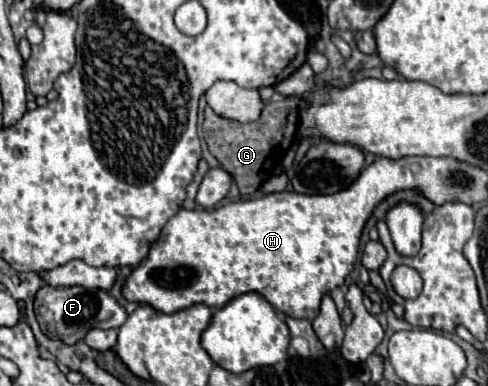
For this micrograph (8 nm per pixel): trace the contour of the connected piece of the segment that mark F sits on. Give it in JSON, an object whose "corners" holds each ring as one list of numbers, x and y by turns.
{"corners":[[42,287,36,295,36,305,48,309,52,313,52,323,48,323,48,329,52,333,58,335,60,341,68,343,68,345,74,345,78,341,82,341,84,333,88,333,88,329,96,327,96,323,90,323,90,321,106,321,110,319,112,315,116,319,122,319,126,321,126,311,124,307,108,293,108,291,102,291,102,289,86,289,86,287]]}

